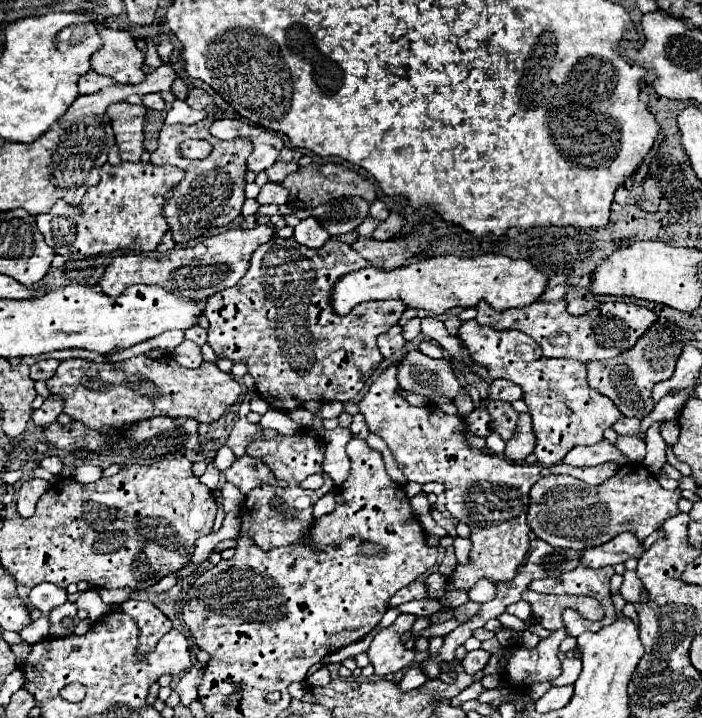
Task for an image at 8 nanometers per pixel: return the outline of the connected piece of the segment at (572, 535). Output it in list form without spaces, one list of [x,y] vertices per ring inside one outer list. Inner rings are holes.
[[[629,462],[629,464],[621,466],[615,476],[611,476],[607,482],[603,482],[599,486],[589,486],[589,484],[575,480],[571,476],[543,476],[531,488],[529,498],[531,498],[531,502],[529,502],[527,522],[529,522],[531,530],[535,532],[535,536],[539,536],[541,540],[549,542],[555,548],[587,550],[587,548],[595,548],[595,546],[609,542],[611,538],[615,538],[621,532],[633,532],[639,540],[645,540],[651,532],[661,528],[661,524],[667,518],[679,514],[677,502],[681,500],[681,490],[679,488],[677,490],[665,490],[643,464]]]

